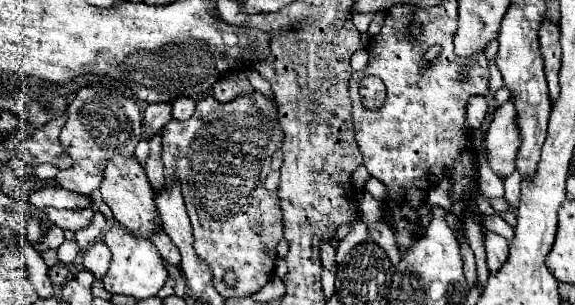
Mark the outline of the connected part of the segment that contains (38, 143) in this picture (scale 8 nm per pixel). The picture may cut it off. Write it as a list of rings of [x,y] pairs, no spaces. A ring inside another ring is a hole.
[[[58,117],[54,121],[50,121],[50,125],[44,125],[42,129],[37,129],[32,137],[28,137],[18,143],[18,148],[29,152],[30,157],[38,163],[54,163],[60,169],[68,169],[70,167],[70,157],[64,153],[58,135],[64,127],[64,117]]]

